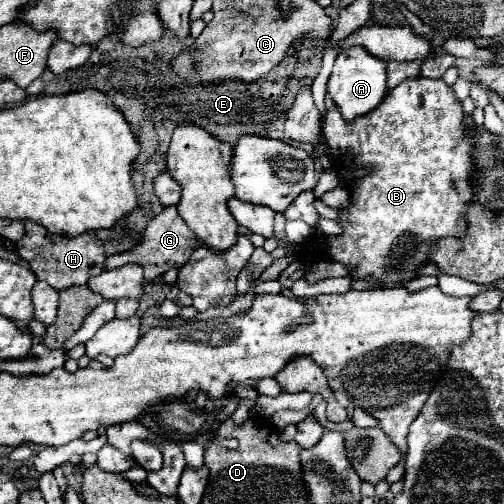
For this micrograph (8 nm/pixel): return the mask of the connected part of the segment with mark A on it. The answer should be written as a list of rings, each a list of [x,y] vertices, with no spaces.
[[[349,47],[337,55],[333,73],[329,77],[327,89],[337,109],[341,111],[345,121],[353,121],[355,117],[367,115],[385,99],[385,61],[369,55],[363,47]]]

